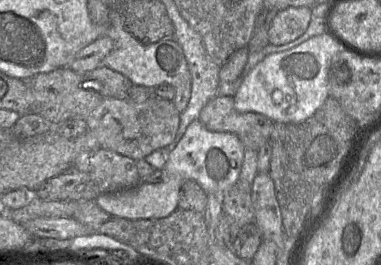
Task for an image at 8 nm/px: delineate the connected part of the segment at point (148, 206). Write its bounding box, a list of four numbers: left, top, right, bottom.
[95,119,245,219]

